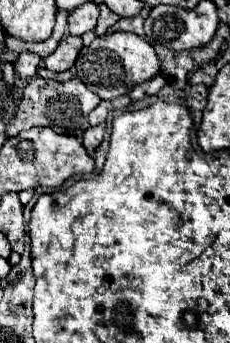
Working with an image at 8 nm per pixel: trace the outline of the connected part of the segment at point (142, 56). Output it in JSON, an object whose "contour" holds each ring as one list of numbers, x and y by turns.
{"contour":[[110,32,98,36,90,46,86,46,74,64,76,76,102,100,112,100,116,96,128,94,136,84,150,80,160,72,158,54,144,38,134,32]]}

